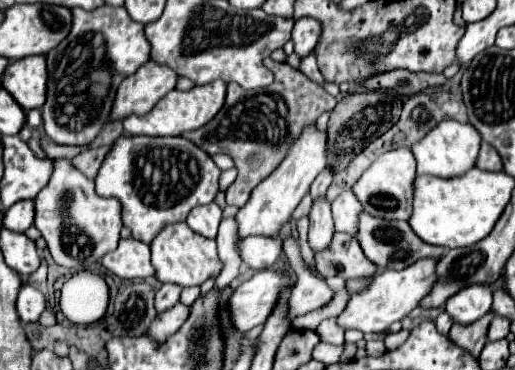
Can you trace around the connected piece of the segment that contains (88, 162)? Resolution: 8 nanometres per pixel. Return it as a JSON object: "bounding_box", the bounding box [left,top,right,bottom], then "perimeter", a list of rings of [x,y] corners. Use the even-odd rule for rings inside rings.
{"bounding_box":[73,147,111,179],"perimeter":[[[97,147],[97,149],[87,149],[87,151],[81,151],[75,159],[73,159],[73,165],[83,173],[87,175],[89,179],[95,179],[103,159],[107,157],[107,153],[111,151],[111,147]]]}

